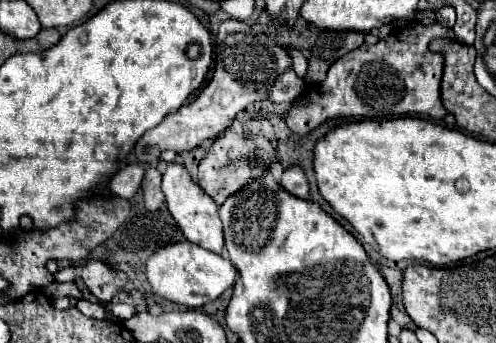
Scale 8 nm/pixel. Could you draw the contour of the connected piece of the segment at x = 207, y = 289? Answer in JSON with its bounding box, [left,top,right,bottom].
[147,240,237,308]

